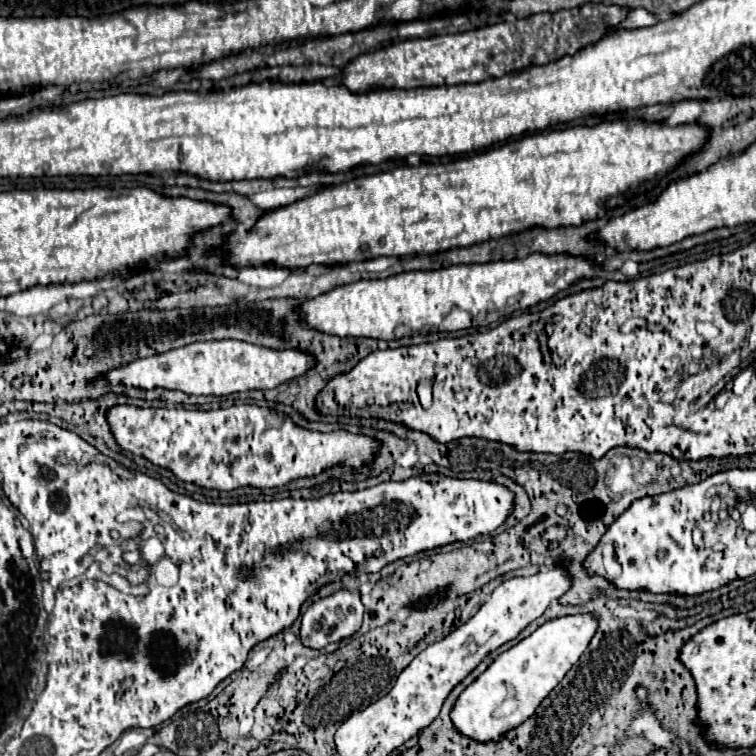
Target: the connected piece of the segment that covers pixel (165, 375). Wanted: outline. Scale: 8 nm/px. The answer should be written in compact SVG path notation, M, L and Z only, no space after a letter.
M212 340L212 342L188 344L172 352L134 360L130 364L108 370L104 378L108 380L110 386L124 384L140 390L166 388L198 396L228 396L252 388L258 390L276 388L284 380L302 376L308 368L312 368L312 356L308 356L306 352L296 352L296 350L272 352L268 348L260 348L240 340Z

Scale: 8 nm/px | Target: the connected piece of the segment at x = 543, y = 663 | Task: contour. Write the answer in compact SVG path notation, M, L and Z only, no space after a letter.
M590 614L556 618L542 624L514 648L502 652L456 700L452 708L452 722L458 732L478 742L502 740L504 732L532 716L544 696L548 696L564 674L578 662L596 628L598 622Z

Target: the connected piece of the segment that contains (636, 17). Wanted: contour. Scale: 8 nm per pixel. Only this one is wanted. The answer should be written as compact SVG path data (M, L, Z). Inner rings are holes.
M636 8L628 14L628 20L624 20L624 24L620 24L620 28L644 28L644 26L654 26L658 22L656 14L652 14L646 8Z

